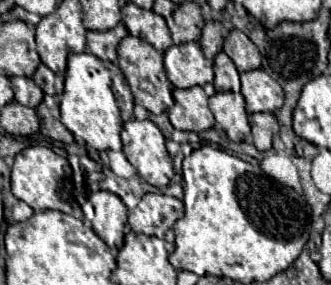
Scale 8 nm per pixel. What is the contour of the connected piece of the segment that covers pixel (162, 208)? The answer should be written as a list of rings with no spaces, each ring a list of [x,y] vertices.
[[[147,193],[129,213],[129,225],[135,233],[165,237],[167,229],[171,229],[183,213],[183,201],[163,193]]]

